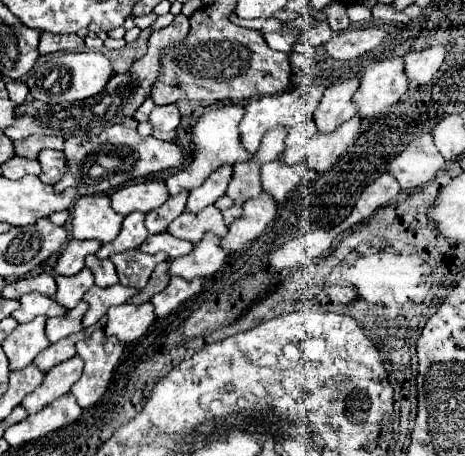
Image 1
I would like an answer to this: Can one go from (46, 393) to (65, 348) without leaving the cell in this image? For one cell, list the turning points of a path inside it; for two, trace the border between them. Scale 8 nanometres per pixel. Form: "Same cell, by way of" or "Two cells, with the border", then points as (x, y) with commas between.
Two cells, with the border (44, 375), (49, 370), (52, 370), (55, 366), (58, 366), (61, 362), (66, 362), (69, 358), (73, 358), (73, 356), (76, 355)

